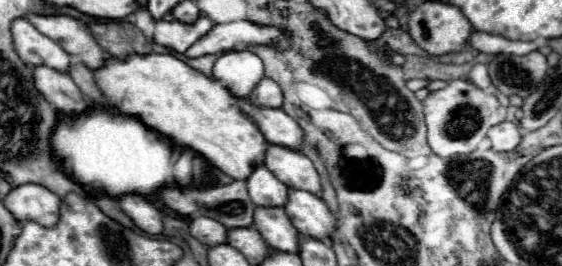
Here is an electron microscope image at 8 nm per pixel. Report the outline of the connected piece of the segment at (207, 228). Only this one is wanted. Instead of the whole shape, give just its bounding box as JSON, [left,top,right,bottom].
[189,216,227,248]

